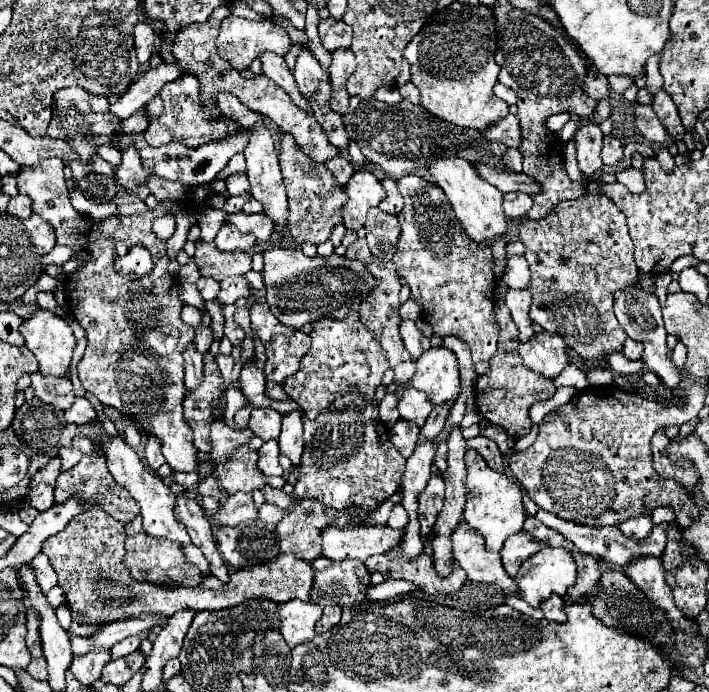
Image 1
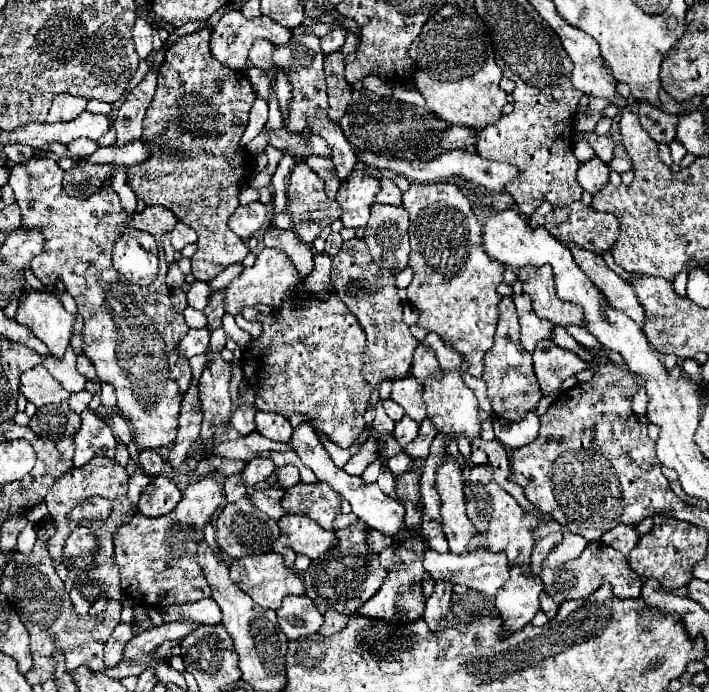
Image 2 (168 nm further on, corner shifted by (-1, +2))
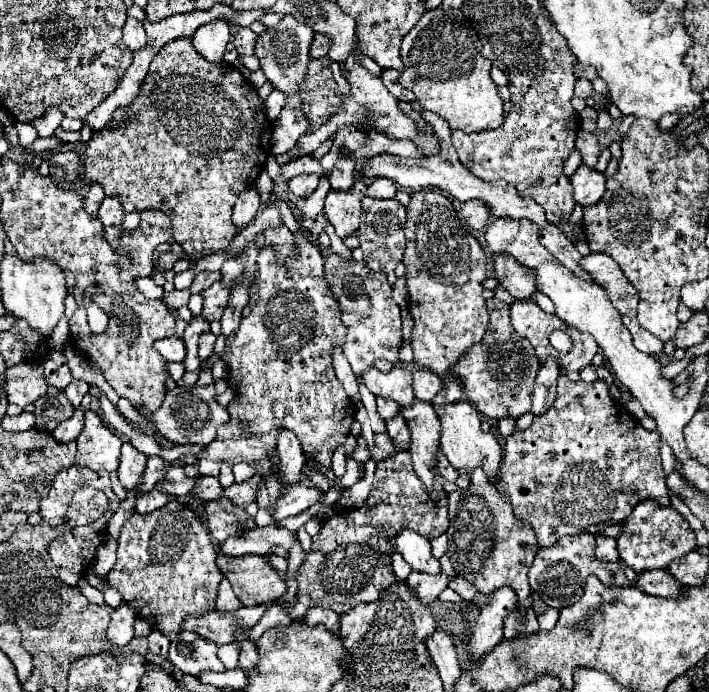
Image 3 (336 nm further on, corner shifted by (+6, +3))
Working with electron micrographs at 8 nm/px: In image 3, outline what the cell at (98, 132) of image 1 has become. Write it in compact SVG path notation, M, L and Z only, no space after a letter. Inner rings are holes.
M50 106L50 108L48 108L40 118L36 118L32 124L34 124L34 128L38 130L40 138L48 138L48 136L52 136L54 130L60 126L62 118L64 118L62 110L60 110L58 106Z

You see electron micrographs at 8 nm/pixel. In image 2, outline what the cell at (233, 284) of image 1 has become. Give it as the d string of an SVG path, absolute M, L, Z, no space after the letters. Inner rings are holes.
M213 293L207 307L203 309L205 317L207 317L207 327L209 329L217 329L221 327L221 317L225 315L225 309L223 309L223 293Z

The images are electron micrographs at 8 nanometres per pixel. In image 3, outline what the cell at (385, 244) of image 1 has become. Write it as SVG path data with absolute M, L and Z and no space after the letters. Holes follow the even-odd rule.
M364 198L362 200L362 218L358 228L360 250L364 252L364 262L372 272L390 276L394 268L404 258L404 224L406 224L406 208L396 200L378 200L378 198Z

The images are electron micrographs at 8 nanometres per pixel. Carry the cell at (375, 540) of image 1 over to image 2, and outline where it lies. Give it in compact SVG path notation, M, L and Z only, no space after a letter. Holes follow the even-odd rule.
M285 515L277 521L277 525L279 533L287 535L289 547L295 553L307 555L309 559L317 559L331 547L331 543L335 543L335 533L323 531L307 515Z

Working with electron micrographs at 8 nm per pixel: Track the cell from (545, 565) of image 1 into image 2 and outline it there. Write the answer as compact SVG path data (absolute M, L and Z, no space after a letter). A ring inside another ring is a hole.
M521 567L509 571L509 579L495 595L495 607L503 619L503 637L519 631L523 625L531 623L539 609L539 595L543 593L543 581L531 573L523 575Z

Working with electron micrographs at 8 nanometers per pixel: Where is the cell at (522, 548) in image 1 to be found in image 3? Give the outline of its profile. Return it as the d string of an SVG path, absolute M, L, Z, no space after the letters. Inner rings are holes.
M412 572L406 578L406 584L416 590L420 600L434 602L438 598L438 594L448 586L448 580L450 580L450 576L444 572L438 572L434 576L430 576L426 572Z

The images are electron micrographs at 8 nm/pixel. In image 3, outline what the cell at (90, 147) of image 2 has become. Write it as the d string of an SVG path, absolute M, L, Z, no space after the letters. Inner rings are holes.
M50 136L50 138L38 138L38 140L34 140L34 144L28 146L26 150L34 152L34 154L40 154L42 150L56 150L56 148L62 148L62 146L64 146L62 140L58 140L56 136Z

